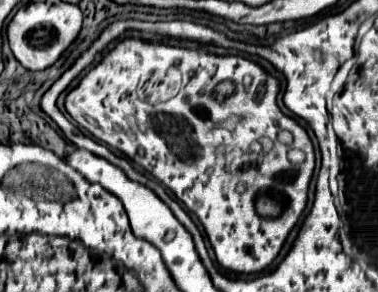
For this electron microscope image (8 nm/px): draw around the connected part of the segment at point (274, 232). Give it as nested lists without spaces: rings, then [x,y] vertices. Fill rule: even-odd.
[[[127,36],[79,80],[79,84],[67,94],[65,108],[83,130],[147,170],[151,176],[163,182],[177,196],[177,200],[185,204],[186,209],[197,214],[211,242],[217,264],[223,270],[233,274],[259,274],[279,256],[285,240],[299,222],[307,206],[307,190],[315,168],[309,134],[295,118],[279,110],[279,92],[279,80],[271,76],[263,66],[243,56],[221,56],[211,54],[205,48],[173,46],[161,40]],[[159,64],[179,68],[179,72],[183,74],[183,84],[175,98],[159,104],[147,104],[137,96],[135,90],[141,74],[149,66]],[[221,80],[233,80],[237,86],[235,96],[217,102],[211,98],[211,94]],[[279,130],[289,130],[293,134],[291,146],[283,146],[277,140]],[[289,150],[301,150],[305,154],[305,160],[293,164],[287,156]]]

